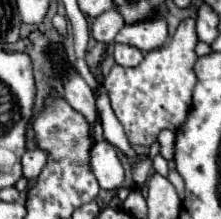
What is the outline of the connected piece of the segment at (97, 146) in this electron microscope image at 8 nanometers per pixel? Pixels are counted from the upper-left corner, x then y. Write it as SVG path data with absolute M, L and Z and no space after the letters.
M108 141L94 143L90 149L90 169L102 189L118 189L124 183L124 167L118 151Z

